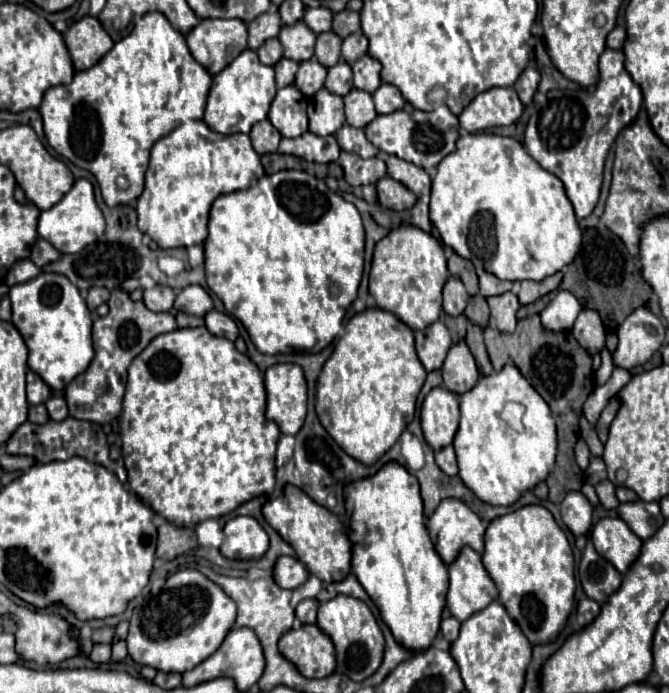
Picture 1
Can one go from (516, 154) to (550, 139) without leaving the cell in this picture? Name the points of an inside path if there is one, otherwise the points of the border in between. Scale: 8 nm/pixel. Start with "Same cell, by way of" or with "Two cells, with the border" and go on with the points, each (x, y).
Two cells, with the border (522, 142), (528, 153), (547, 172), (551, 172), (551, 174), (555, 174), (557, 178), (561, 179), (561, 182), (565, 185), (566, 192)

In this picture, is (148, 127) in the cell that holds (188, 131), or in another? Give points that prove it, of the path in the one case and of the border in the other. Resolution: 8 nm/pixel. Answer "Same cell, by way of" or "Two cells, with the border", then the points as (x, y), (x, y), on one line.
Two cells, with the border (153, 147), (157, 140), (167, 136), (179, 124), (189, 120), (203, 119)

